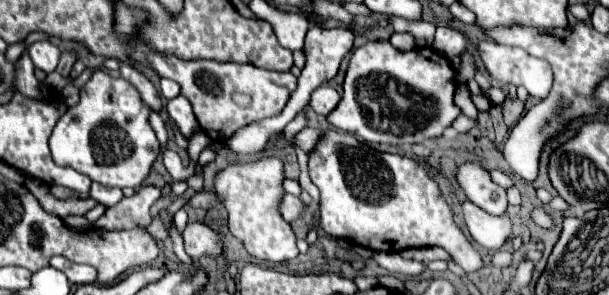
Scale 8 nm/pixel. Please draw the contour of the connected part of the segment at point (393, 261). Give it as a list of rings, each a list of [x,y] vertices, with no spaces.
[[[374,252],[372,256],[382,268],[386,268],[390,274],[410,274],[416,276],[424,270],[420,262],[412,262],[400,256],[400,252]]]

